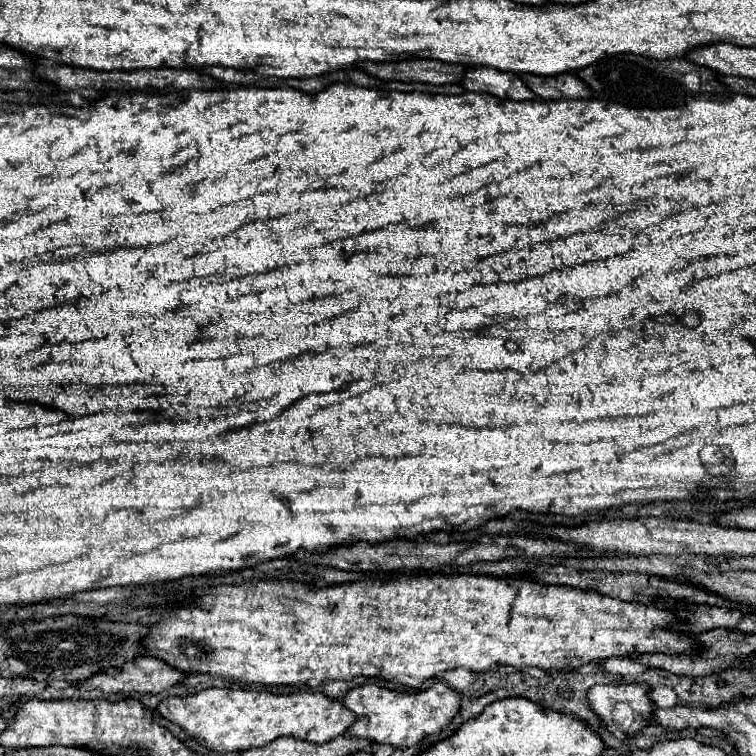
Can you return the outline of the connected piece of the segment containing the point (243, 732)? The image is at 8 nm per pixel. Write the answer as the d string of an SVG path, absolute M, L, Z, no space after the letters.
M203 689L187 697L163 699L157 711L177 723L189 737L197 739L203 747L215 753L247 751L251 747L263 747L277 737L293 735L313 743L327 743L339 735L345 735L357 715L343 707L341 701L327 697L325 693L305 691L295 695L273 695L265 691L245 689Z

